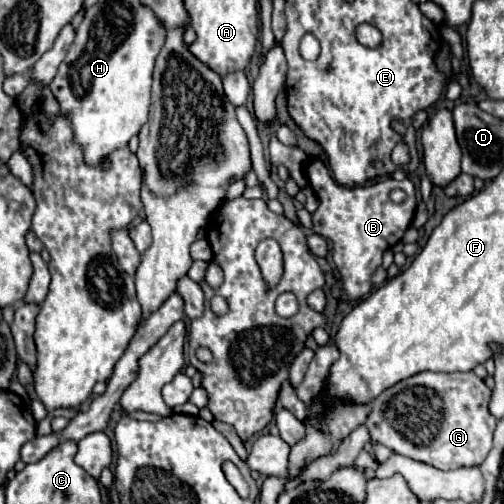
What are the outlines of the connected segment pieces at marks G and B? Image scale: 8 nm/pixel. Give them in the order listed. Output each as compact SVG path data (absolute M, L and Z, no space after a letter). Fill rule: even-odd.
M420 372L412 378L384 390L372 400L372 412L366 420L372 444L382 444L396 454L430 464L440 470L454 470L460 466L480 466L492 448L492 434L496 428L494 416L488 412L490 388L474 372Z
M314 160L306 166L306 178L310 182L310 188L314 190L320 206L312 214L314 232L324 236L332 244L332 258L334 264L342 276L344 292L348 300L360 300L372 290L372 274L382 264L382 254L402 240L404 230L410 226L416 210L416 194L414 184L406 178L402 182L396 182L392 178L376 182L372 186L340 186L332 176L326 164L320 160ZM400 188L406 192L406 200L400 204L394 204L390 200L390 190Z

